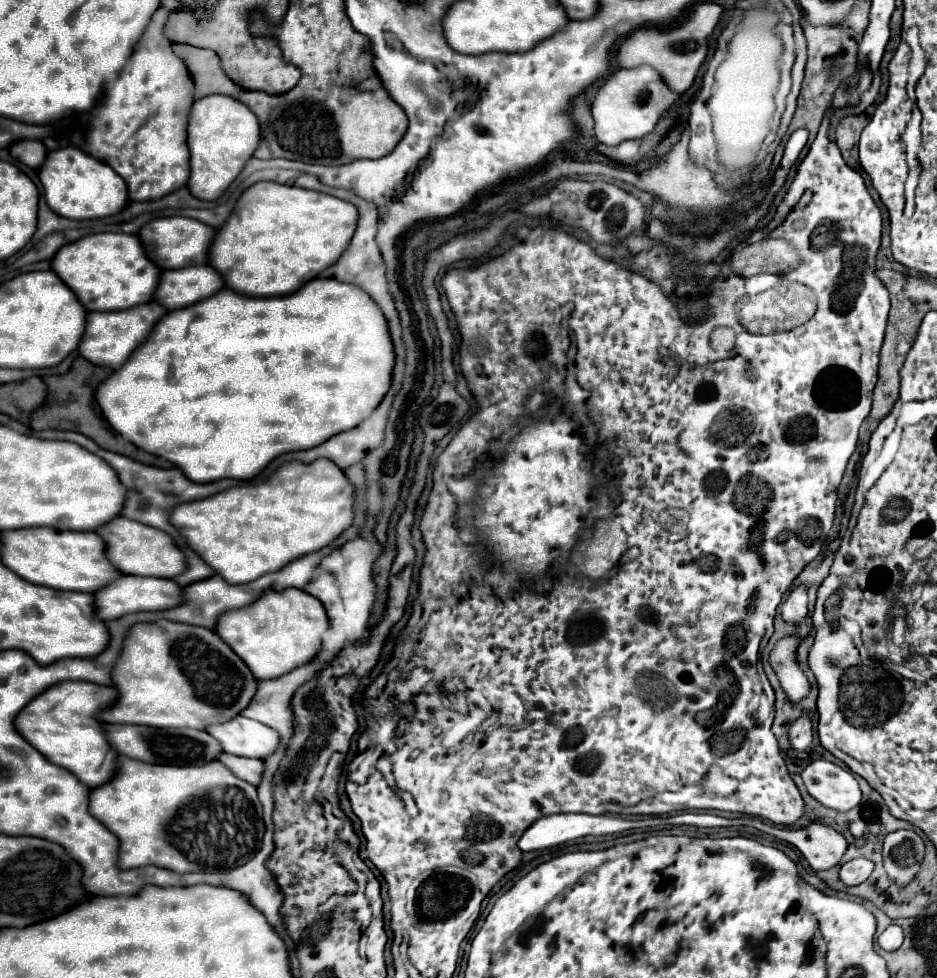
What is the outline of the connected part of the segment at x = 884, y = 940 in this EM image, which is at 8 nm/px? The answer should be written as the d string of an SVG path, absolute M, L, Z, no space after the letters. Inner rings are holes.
M896 924L888 926L888 928L878 936L878 946L880 946L882 950L888 950L888 952L898 950L898 948L902 946L902 942L904 942L904 932L902 932L902 928L896 926Z

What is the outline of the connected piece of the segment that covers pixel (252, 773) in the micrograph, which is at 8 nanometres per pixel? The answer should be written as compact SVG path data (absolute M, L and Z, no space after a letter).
M222 754L218 756L222 764L226 764L238 778L250 782L252 786L258 786L262 782L262 772L264 772L264 762L256 758L242 758L242 756L232 756L232 754Z

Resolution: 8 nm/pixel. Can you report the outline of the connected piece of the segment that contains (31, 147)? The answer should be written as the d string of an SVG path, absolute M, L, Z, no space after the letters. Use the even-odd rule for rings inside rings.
M22 140L20 144L12 144L10 154L12 154L12 158L16 158L18 162L22 162L30 168L40 168L48 156L48 150L38 140Z

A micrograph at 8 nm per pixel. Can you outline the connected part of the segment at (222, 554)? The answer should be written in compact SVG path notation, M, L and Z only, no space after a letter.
M320 458L312 464L288 462L260 484L238 486L204 500L180 504L174 508L170 522L228 584L248 584L332 544L352 526L354 502L354 484L332 460Z

